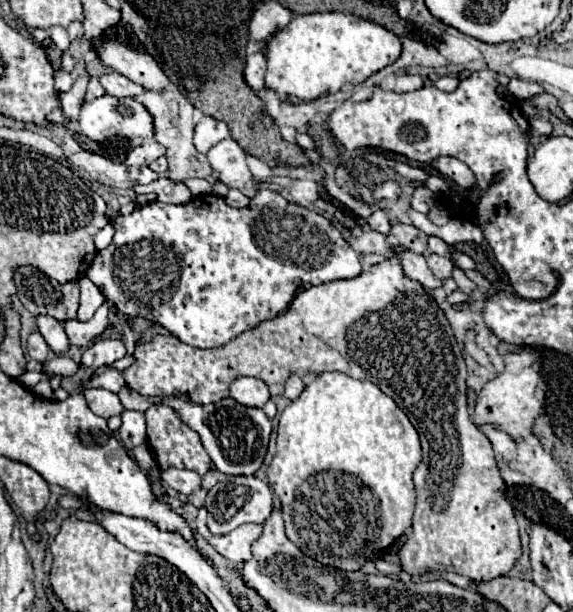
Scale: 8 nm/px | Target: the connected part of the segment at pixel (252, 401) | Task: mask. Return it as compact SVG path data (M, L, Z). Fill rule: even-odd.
M236 378L230 384L230 396L244 406L262 408L270 400L270 390L260 378Z

